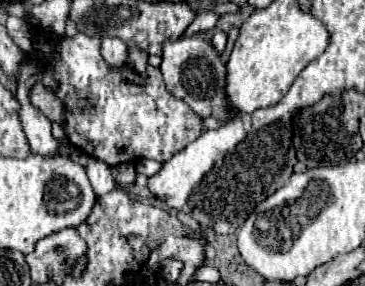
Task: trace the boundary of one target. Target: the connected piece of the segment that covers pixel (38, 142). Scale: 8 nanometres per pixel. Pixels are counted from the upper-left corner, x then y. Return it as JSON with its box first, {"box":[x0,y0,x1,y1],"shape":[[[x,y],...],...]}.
{"box":[16,63,60,155],"shape":[[[36,63],[22,65],[22,67],[26,67],[26,71],[22,73],[22,77],[20,77],[20,89],[16,91],[16,99],[20,103],[18,117],[20,117],[20,123],[22,123],[22,131],[26,133],[32,151],[36,151],[40,155],[56,155],[58,149],[60,149],[60,145],[52,137],[50,121],[46,119],[46,115],[40,109],[36,109],[30,103],[30,97],[28,97],[28,87],[34,85],[32,73],[34,71],[38,73],[38,67],[36,67]]]}

